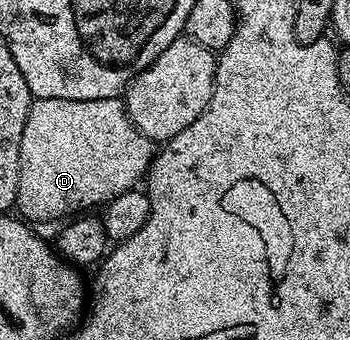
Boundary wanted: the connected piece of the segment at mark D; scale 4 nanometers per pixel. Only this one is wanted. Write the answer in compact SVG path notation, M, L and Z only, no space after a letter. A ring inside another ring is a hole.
M121 99L113 100L34 100L28 110L28 122L24 122L24 134L20 138L20 182L18 183L18 199L16 201L16 212L21 219L27 222L34 220L58 220L73 217L75 214L94 210L94 207L105 206L116 199L120 194L131 191L134 184L145 177L154 157L156 155L155 141L150 140L140 130L134 128L134 123L128 118L126 105Z

